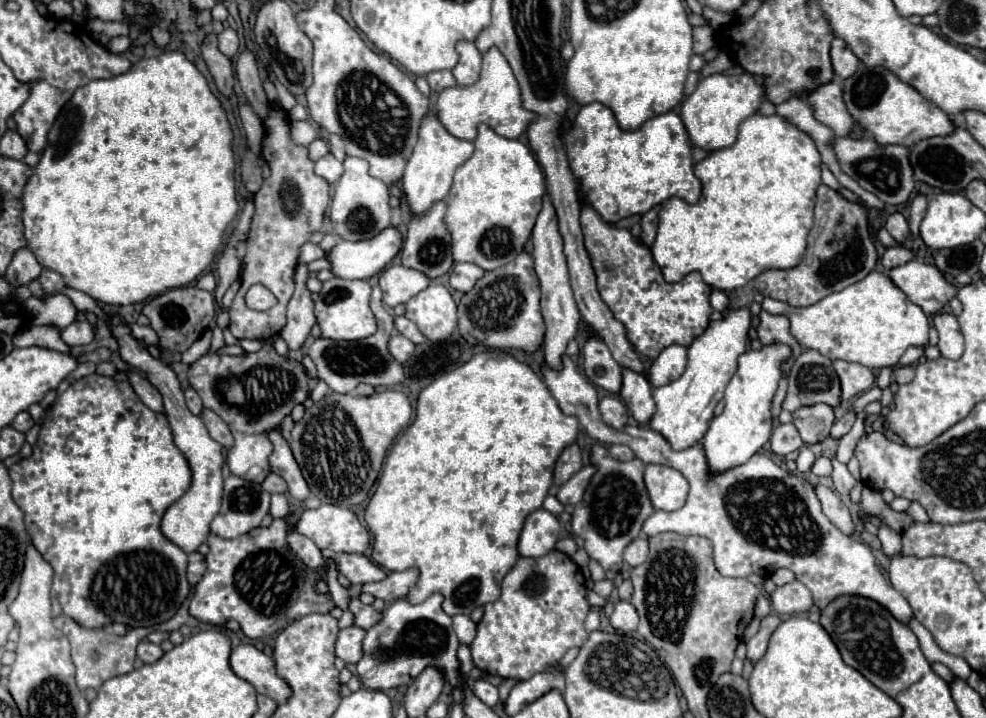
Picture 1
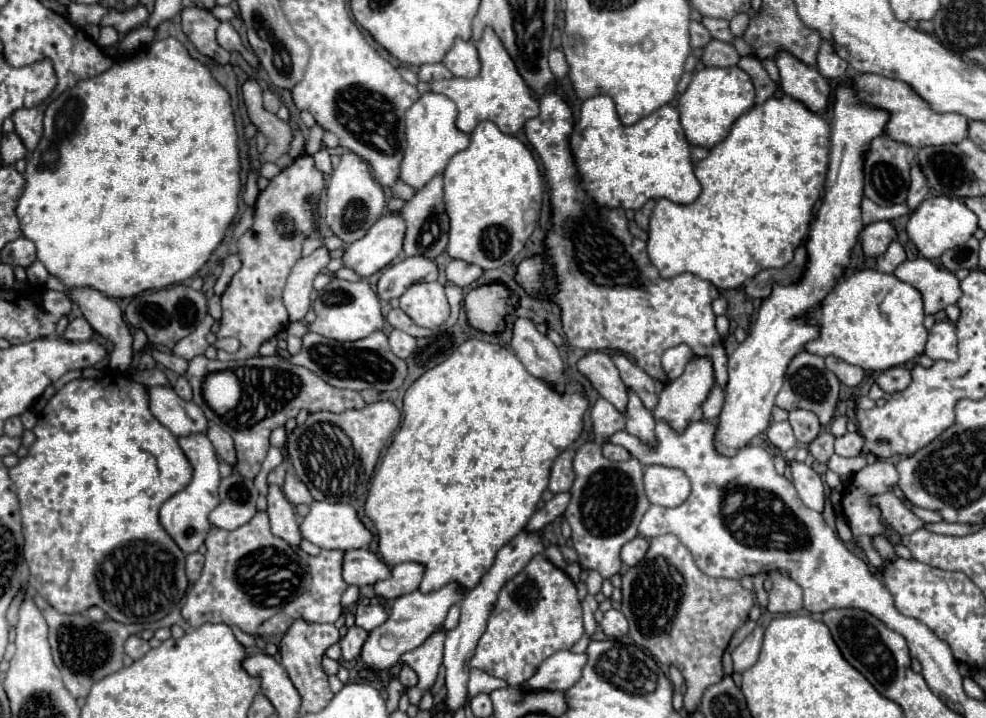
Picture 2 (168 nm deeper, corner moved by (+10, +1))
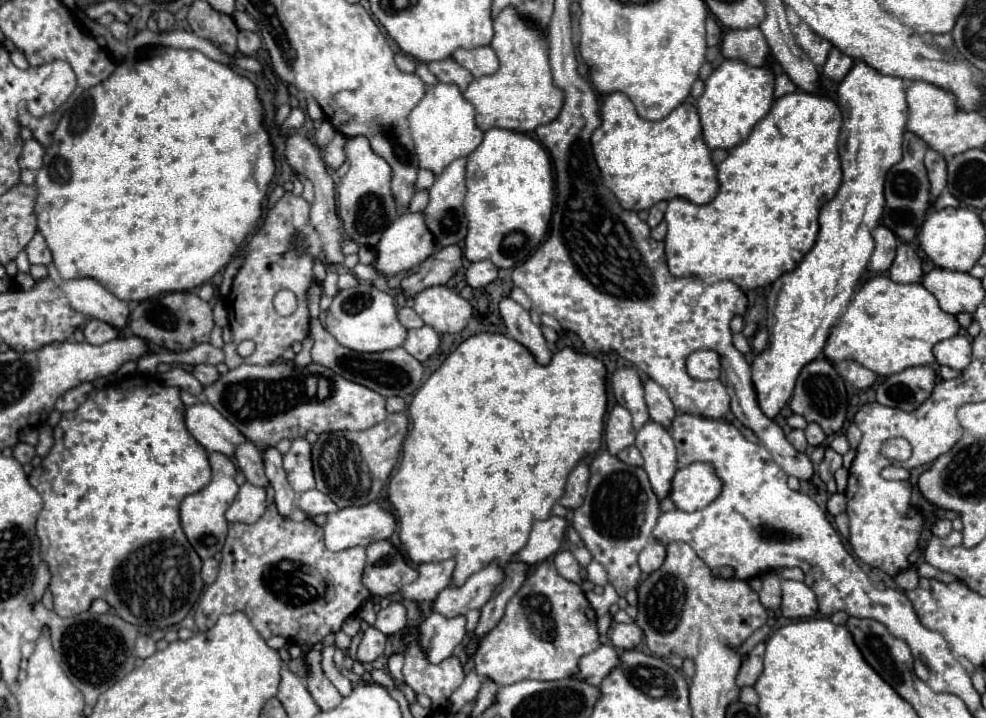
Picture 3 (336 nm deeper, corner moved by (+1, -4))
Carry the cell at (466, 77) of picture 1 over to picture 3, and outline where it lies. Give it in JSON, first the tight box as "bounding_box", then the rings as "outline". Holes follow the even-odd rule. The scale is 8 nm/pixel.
{"bounding_box":[452,46,498,78],"outline":[[[482,46],[482,48],[458,48],[452,58],[464,66],[466,70],[470,70],[476,78],[478,76],[486,76],[486,74],[494,74],[498,70],[498,56],[490,46]]]}

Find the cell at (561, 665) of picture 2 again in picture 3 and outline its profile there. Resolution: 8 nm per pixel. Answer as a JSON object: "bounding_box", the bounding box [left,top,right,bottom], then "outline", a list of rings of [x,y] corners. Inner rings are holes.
{"bounding_box":[576,644,620,686],"outline":[[[602,644],[596,652],[588,654],[580,662],[580,672],[576,674],[578,680],[586,680],[592,686],[600,686],[602,680],[620,666],[620,652],[614,650],[610,644]]]}

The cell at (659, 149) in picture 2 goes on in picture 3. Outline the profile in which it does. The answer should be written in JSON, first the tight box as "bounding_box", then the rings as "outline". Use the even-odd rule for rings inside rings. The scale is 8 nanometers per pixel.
{"bounding_box":[592,92,720,212],"outline":[[[612,92],[602,102],[600,118],[602,118],[602,126],[594,130],[592,134],[594,158],[602,172],[604,184],[616,194],[624,210],[640,212],[640,210],[654,206],[660,200],[672,200],[672,198],[686,198],[694,204],[706,204],[716,198],[718,188],[720,188],[716,166],[712,164],[710,148],[706,146],[702,138],[702,124],[700,124],[700,116],[694,104],[684,102],[674,112],[670,112],[666,118],[658,122],[650,122],[638,116],[632,100],[626,94]]]}

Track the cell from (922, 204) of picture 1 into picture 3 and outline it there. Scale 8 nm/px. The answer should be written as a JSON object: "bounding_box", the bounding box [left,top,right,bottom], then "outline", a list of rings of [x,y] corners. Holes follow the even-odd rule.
{"bounding_box":[924,150,946,198],"outline":[[[928,150],[924,164],[928,168],[928,178],[930,178],[930,194],[934,198],[940,196],[940,192],[946,186],[946,160],[942,154],[938,154],[936,150]]]}

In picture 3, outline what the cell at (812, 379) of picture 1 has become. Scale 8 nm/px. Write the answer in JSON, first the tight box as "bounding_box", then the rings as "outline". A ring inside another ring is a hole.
{"bounding_box":[790,358,846,436],"outline":[[[816,358],[806,364],[796,380],[794,394],[790,398],[790,408],[794,414],[804,416],[808,422],[816,422],[828,436],[834,436],[842,430],[846,418],[846,388],[840,374],[834,370],[832,362],[826,358]]]}

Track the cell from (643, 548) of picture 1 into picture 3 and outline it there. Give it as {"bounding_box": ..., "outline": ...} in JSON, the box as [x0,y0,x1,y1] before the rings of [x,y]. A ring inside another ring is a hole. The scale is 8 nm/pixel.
{"bounding_box":[638,542,666,574],"outline":[[[654,542],[654,544],[648,544],[648,546],[642,550],[638,562],[640,562],[642,572],[652,574],[652,572],[656,572],[656,570],[662,566],[664,558],[666,558],[666,546],[664,546],[662,542]]]}

